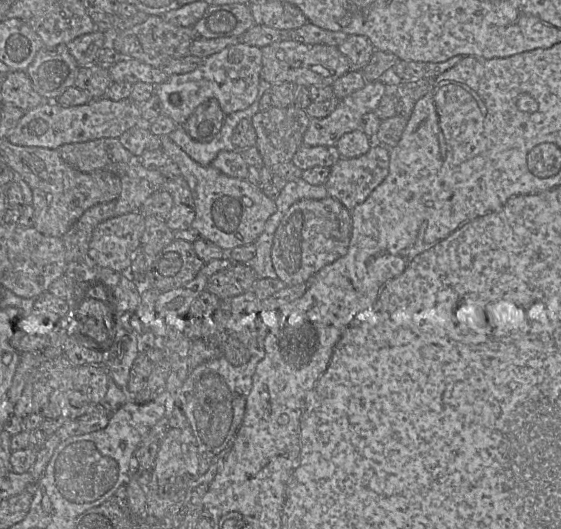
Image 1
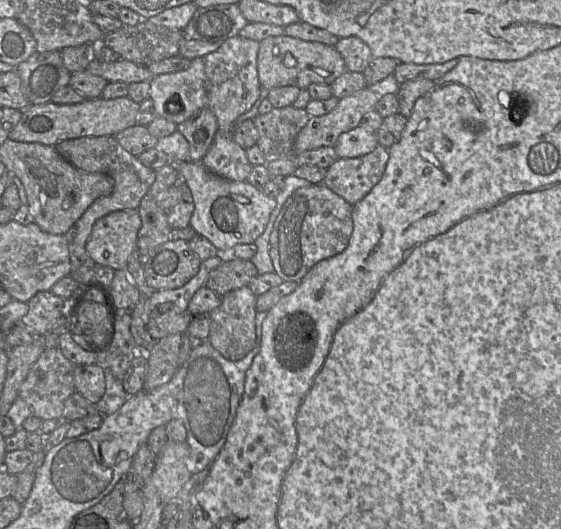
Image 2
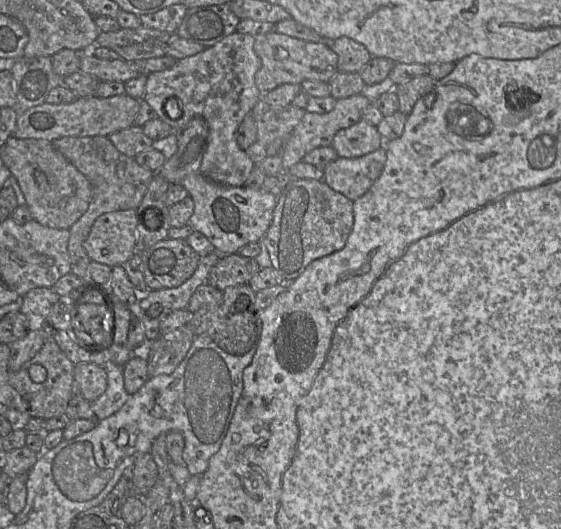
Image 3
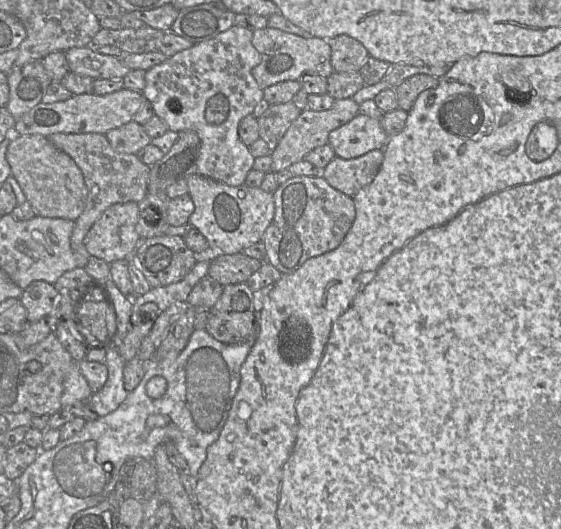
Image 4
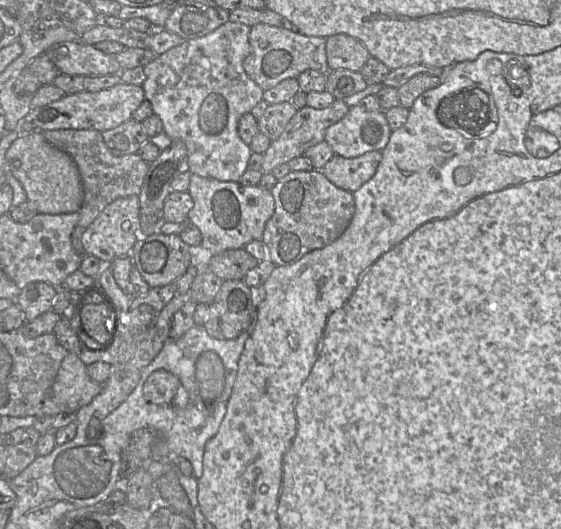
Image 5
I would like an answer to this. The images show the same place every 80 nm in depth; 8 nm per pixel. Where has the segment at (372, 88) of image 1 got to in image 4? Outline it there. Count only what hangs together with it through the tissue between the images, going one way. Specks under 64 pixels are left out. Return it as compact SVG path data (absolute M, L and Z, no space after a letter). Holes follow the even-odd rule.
M336 99L328 110L302 110L290 125L278 145L270 152L272 157L272 173L290 167L317 147L328 143L329 134L334 129L348 123L360 112L360 105L353 99Z

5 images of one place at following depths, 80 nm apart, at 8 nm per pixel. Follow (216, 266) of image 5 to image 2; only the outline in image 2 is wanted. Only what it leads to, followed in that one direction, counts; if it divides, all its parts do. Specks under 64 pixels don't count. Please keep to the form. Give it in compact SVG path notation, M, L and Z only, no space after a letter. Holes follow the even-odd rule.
M225 255L221 264L208 276L206 286L223 296L249 283L258 275L254 263L248 259L238 259Z

